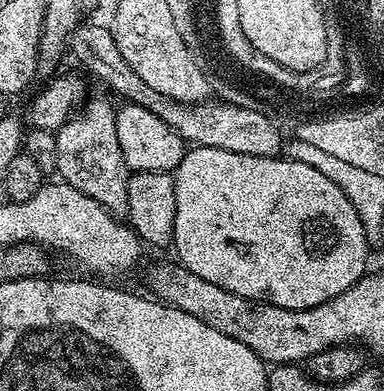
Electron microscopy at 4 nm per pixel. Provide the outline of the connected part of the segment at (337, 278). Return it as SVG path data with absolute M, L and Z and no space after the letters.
M199 145L187 151L172 176L176 187L176 227L174 228L172 249L178 252L177 260L188 271L192 271L192 275L200 275L200 279L208 279L208 283L216 283L216 287L224 287L224 291L232 291L232 295L240 295L253 301L265 301L266 304L276 307L307 309L316 307L320 303L348 291L348 287L352 287L367 272L366 251L368 251L368 244L364 223L360 221L356 207L349 202L348 196L344 195L344 191L340 187L306 163L289 160L282 155L253 157Z

